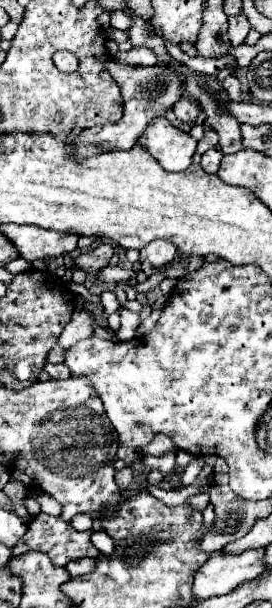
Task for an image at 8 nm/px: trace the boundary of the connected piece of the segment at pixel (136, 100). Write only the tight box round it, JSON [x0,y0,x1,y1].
[71,60,183,158]

